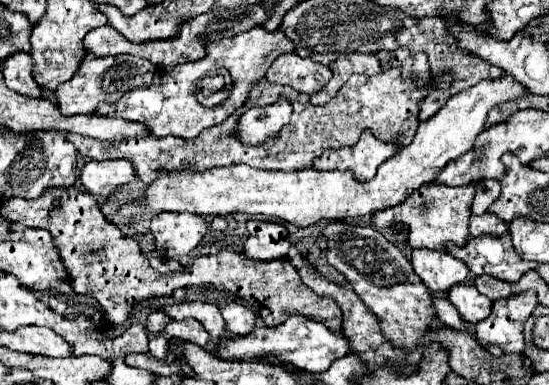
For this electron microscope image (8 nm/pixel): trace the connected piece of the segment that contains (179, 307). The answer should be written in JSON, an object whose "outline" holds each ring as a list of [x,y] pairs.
{"outline":[[[181,302],[181,304],[173,304],[173,306],[165,306],[163,312],[167,316],[171,316],[173,320],[183,320],[183,318],[199,320],[203,324],[203,328],[211,334],[213,340],[219,340],[219,338],[227,336],[225,320],[221,316],[219,308],[213,306],[213,304],[207,304],[207,302]]]}

